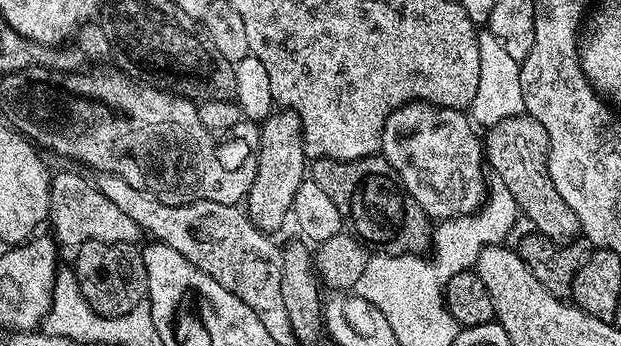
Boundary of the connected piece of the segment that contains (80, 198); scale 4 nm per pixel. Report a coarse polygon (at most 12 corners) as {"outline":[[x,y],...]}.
{"outline":[[53,173],[59,245],[134,244],[140,229],[97,183]]}

